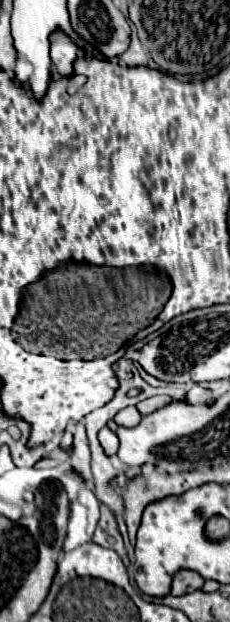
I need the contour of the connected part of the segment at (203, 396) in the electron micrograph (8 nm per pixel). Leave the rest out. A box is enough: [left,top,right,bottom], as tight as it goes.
[186,386,212,404]

